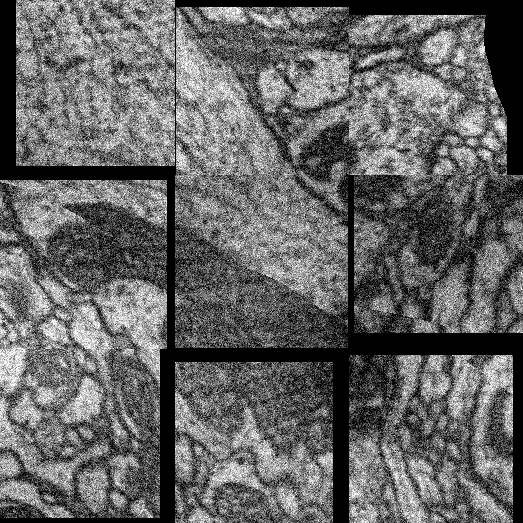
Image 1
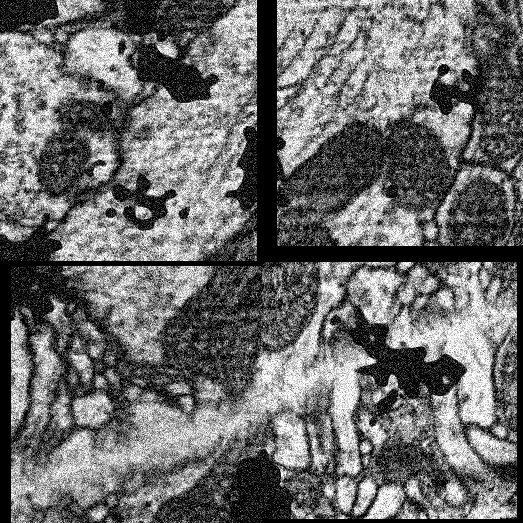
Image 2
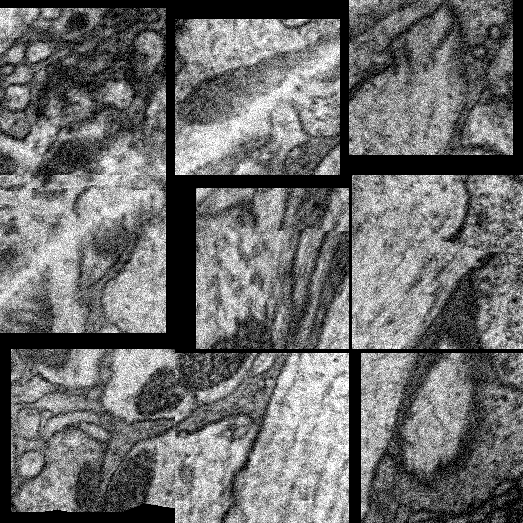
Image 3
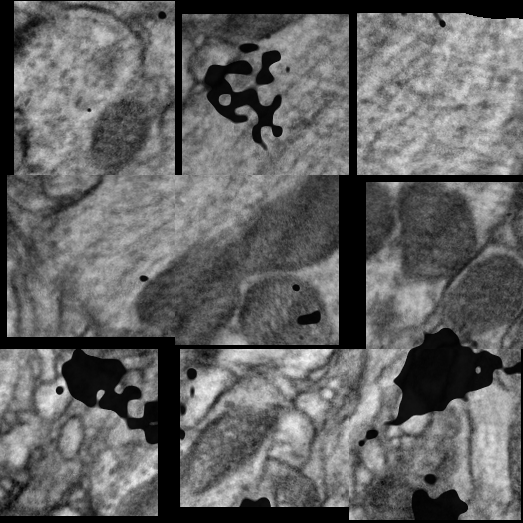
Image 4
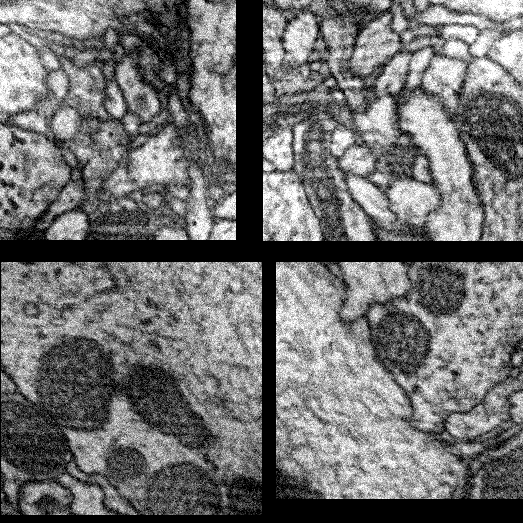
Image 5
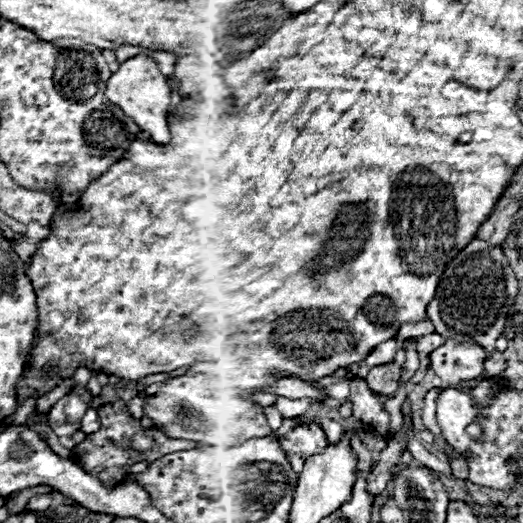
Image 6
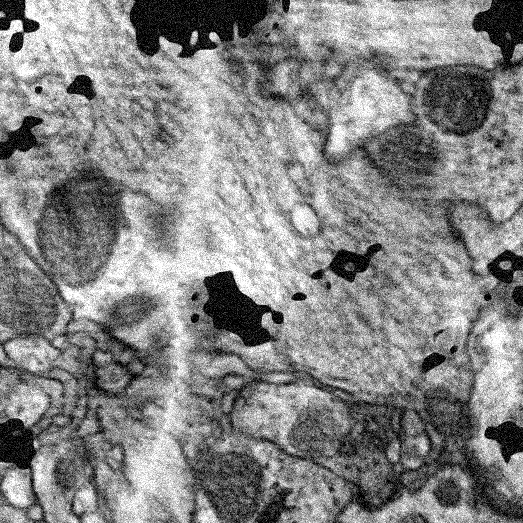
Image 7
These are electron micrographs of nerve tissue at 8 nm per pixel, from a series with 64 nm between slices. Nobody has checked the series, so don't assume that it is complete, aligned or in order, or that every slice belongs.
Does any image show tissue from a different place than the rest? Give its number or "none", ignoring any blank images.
3

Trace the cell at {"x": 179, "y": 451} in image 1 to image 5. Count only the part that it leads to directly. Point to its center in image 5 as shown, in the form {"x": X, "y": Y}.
{"x": 392, "y": 78}

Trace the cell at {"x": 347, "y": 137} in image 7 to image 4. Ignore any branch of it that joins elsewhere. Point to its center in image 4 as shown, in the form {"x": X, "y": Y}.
{"x": 170, "y": 52}

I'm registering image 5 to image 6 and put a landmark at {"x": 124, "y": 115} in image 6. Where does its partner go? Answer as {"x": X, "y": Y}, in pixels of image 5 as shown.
{"x": 383, "y": 310}

